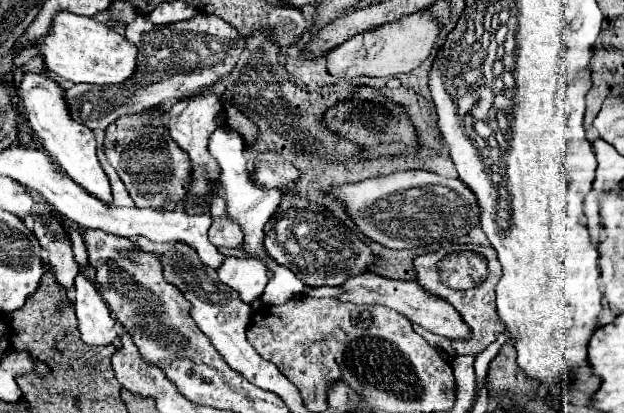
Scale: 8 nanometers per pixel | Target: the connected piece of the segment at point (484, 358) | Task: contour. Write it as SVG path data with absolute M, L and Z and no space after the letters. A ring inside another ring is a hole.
M499 334L499 338L497 338L491 346L487 346L481 354L477 354L477 358L475 358L477 388L479 388L479 386L481 386L481 382L485 380L485 376L487 376L487 366L489 366L489 362L497 356L497 352L499 352L499 348L505 344L505 340L507 340L507 336L505 336L505 334Z

